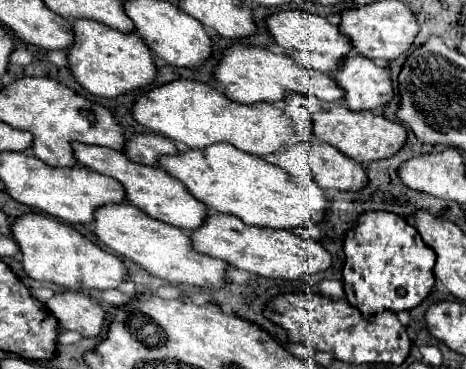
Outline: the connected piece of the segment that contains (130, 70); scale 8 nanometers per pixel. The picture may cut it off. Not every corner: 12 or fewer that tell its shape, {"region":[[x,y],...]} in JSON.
{"region":[[74,20],[66,58],[76,82],[104,98],[156,76],[136,32]]}

